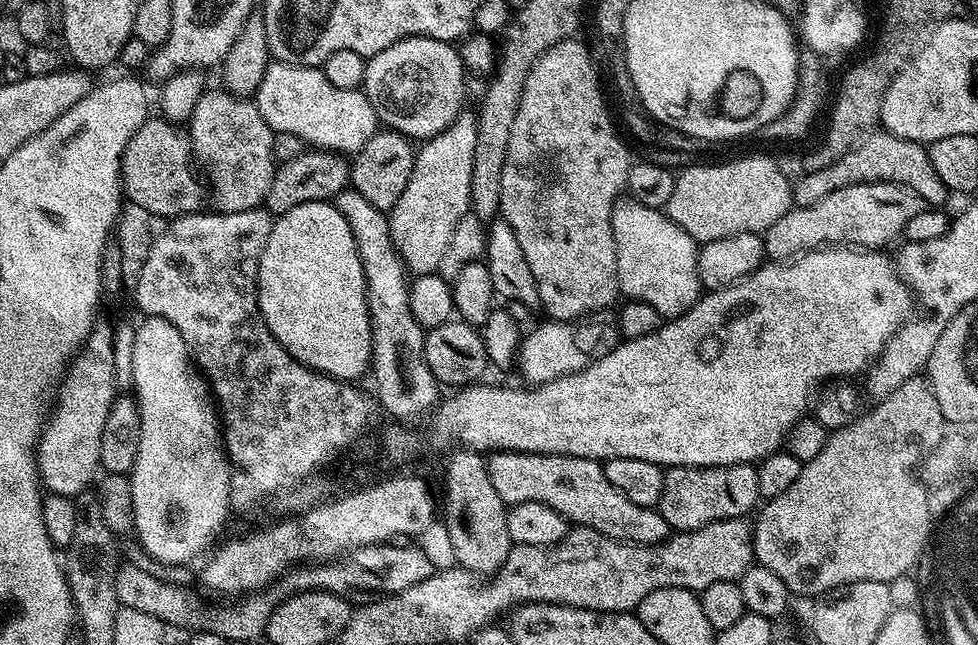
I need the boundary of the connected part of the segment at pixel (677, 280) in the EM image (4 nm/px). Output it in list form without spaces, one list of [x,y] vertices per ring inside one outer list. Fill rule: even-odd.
[[[624,198],[612,209],[612,229],[618,258],[618,286],[621,297],[654,306],[654,310],[658,310],[662,318],[680,316],[695,306],[702,295],[698,278],[698,245],[694,238],[690,238],[690,234],[686,234],[686,230],[682,230],[668,217],[667,211],[642,206],[642,202]]]

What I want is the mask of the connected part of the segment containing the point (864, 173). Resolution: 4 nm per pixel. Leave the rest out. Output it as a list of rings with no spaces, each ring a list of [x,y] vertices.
[[[873,130],[868,133],[867,136],[864,137],[863,140],[860,141],[859,144],[856,145],[855,148],[851,148],[849,152],[846,154],[842,154],[842,158],[838,158],[831,164],[830,166],[826,166],[822,170],[814,170],[813,172],[804,172],[801,175],[801,180],[798,179],[792,185],[792,203],[797,208],[801,208],[802,206],[814,206],[814,202],[818,202],[818,198],[826,198],[826,194],[834,194],[834,190],[838,190],[842,186],[850,186],[851,184],[901,184],[902,187],[908,188],[914,194],[918,194],[922,199],[924,199],[925,205],[928,206],[940,206],[944,203],[943,200],[950,196],[948,187],[944,185],[942,182],[942,178],[938,178],[937,172],[934,171],[934,166],[930,163],[930,154],[928,153],[927,147],[918,143],[916,140],[907,140],[906,138],[898,138],[892,132],[885,132],[883,130]]]

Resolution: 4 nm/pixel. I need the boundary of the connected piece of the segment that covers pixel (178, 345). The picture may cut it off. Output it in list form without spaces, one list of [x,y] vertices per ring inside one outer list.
[[[144,316],[141,324],[135,325],[134,334],[134,374],[132,375],[132,388],[134,389],[134,399],[136,407],[140,409],[140,434],[136,441],[136,460],[132,464],[130,479],[132,482],[132,497],[134,498],[134,536],[158,563],[164,564],[186,564],[191,565],[195,556],[199,552],[209,551],[208,543],[219,534],[224,528],[224,523],[230,517],[230,474],[232,466],[228,462],[228,457],[224,451],[224,433],[222,431],[222,421],[218,415],[217,405],[210,391],[210,385],[196,367],[191,354],[188,353],[186,342],[182,342],[182,334],[166,318],[157,316]]]

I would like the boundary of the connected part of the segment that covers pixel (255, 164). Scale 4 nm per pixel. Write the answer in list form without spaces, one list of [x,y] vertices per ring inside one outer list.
[[[205,90],[198,98],[198,106],[194,106],[192,117],[186,122],[192,154],[202,172],[204,167],[206,180],[208,175],[210,204],[215,211],[254,210],[261,207],[266,194],[270,194],[270,182],[274,182],[278,167],[272,153],[274,133],[251,99],[227,90],[219,91]]]

